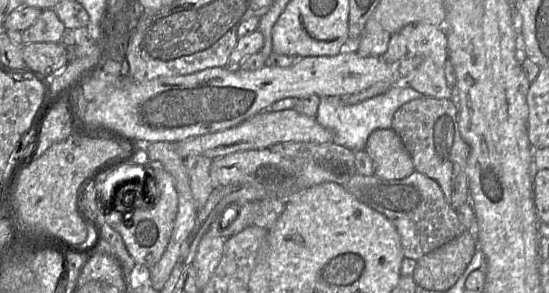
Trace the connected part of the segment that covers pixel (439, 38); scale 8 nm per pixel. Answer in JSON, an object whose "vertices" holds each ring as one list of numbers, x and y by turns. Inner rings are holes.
{"vertices":[[412,23,406,25,400,34,406,41,407,54,420,60,420,64,405,78,404,83,426,97,450,99,455,102,454,90,448,86,444,73,444,65,448,59,444,29,425,23]]}

